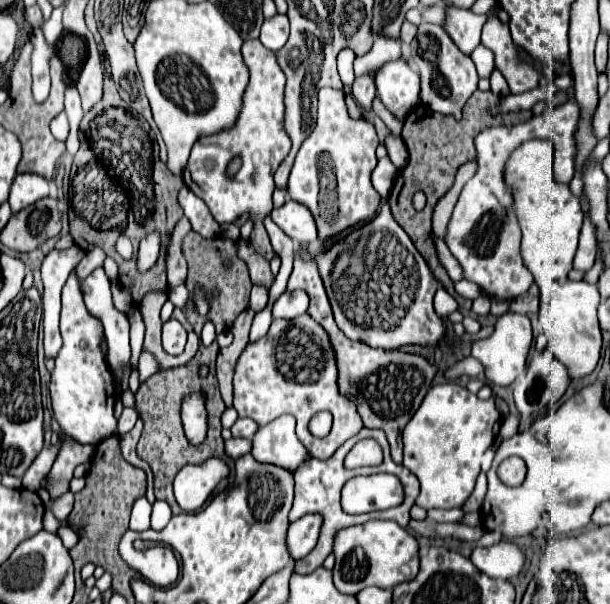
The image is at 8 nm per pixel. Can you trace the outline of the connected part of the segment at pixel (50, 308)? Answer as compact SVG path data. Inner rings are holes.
M77 245L67 250L55 249L46 254L42 262L42 282L44 282L44 350L46 358L56 358L62 348L60 338L60 292L68 276L84 257L85 252Z

